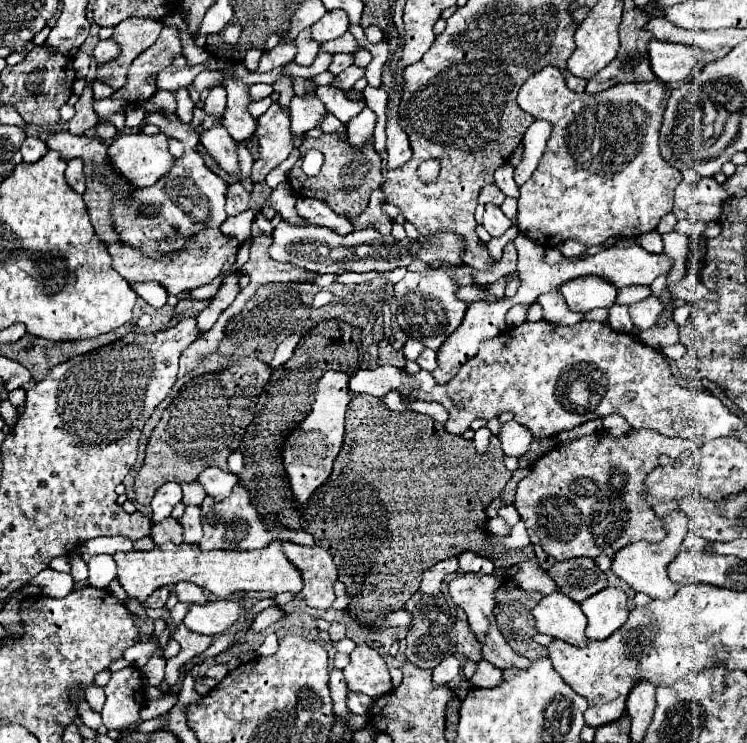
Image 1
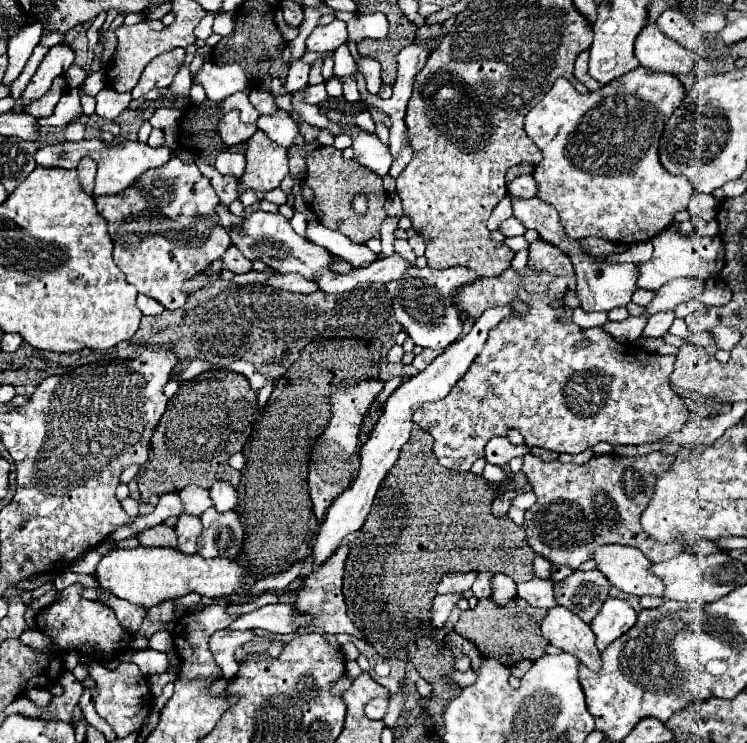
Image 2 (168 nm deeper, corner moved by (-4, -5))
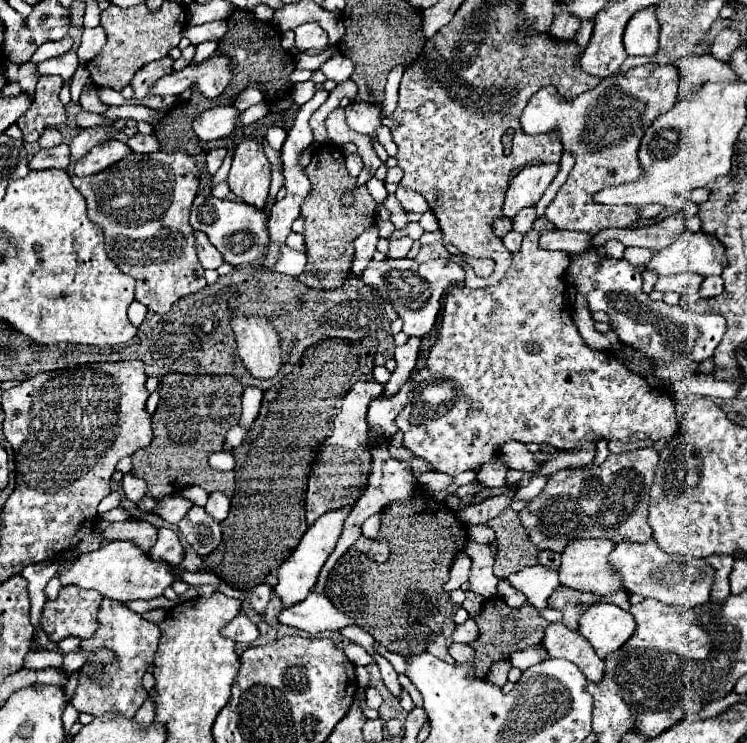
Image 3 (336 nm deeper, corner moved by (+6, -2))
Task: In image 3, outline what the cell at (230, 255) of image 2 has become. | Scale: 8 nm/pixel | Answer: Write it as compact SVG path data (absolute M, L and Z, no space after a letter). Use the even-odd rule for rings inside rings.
M194 232L194 240L196 240L196 254L198 254L200 264L204 268L216 270L222 264L222 254L218 254L218 250L208 244L208 238L202 232Z

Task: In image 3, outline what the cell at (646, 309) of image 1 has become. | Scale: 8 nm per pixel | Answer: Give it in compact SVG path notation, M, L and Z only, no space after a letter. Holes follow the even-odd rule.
M674 274L674 276L660 276L656 282L656 290L660 292L676 292L676 294L696 294L700 288L702 276L700 274Z

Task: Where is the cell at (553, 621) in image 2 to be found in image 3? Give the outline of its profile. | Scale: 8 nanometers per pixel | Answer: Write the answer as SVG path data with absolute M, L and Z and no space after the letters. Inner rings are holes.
M562 622L550 624L546 628L542 644L552 658L564 658L576 664L590 682L602 680L604 662L594 654L594 648L578 632L568 630Z

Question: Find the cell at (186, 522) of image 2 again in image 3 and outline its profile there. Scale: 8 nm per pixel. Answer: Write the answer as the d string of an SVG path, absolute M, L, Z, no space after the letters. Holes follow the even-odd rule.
M168 528L158 530L158 540L150 548L148 556L152 560L156 560L156 562L166 562L172 568L178 566L182 562L182 544L180 544L178 534L172 532L172 530L168 530Z

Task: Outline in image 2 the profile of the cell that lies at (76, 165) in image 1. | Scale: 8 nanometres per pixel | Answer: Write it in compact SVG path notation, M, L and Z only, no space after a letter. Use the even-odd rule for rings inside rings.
M84 157L84 159L80 161L80 165L76 167L76 171L78 171L78 179L80 179L80 183L82 183L82 189L90 195L92 189L94 189L94 175L96 175L96 165L94 165L94 161L92 161L90 157Z

